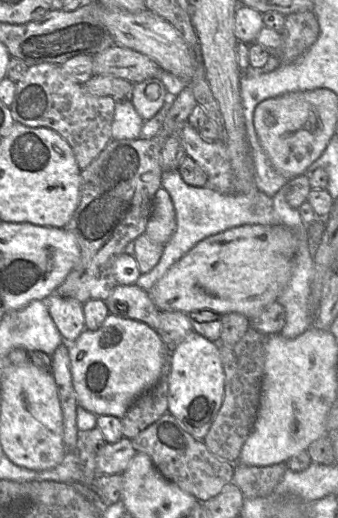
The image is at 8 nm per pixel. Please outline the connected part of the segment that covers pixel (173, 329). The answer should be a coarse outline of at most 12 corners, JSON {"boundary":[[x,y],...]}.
{"boundary":[[159,310],[156,331],[174,352],[194,331],[189,315]]}

